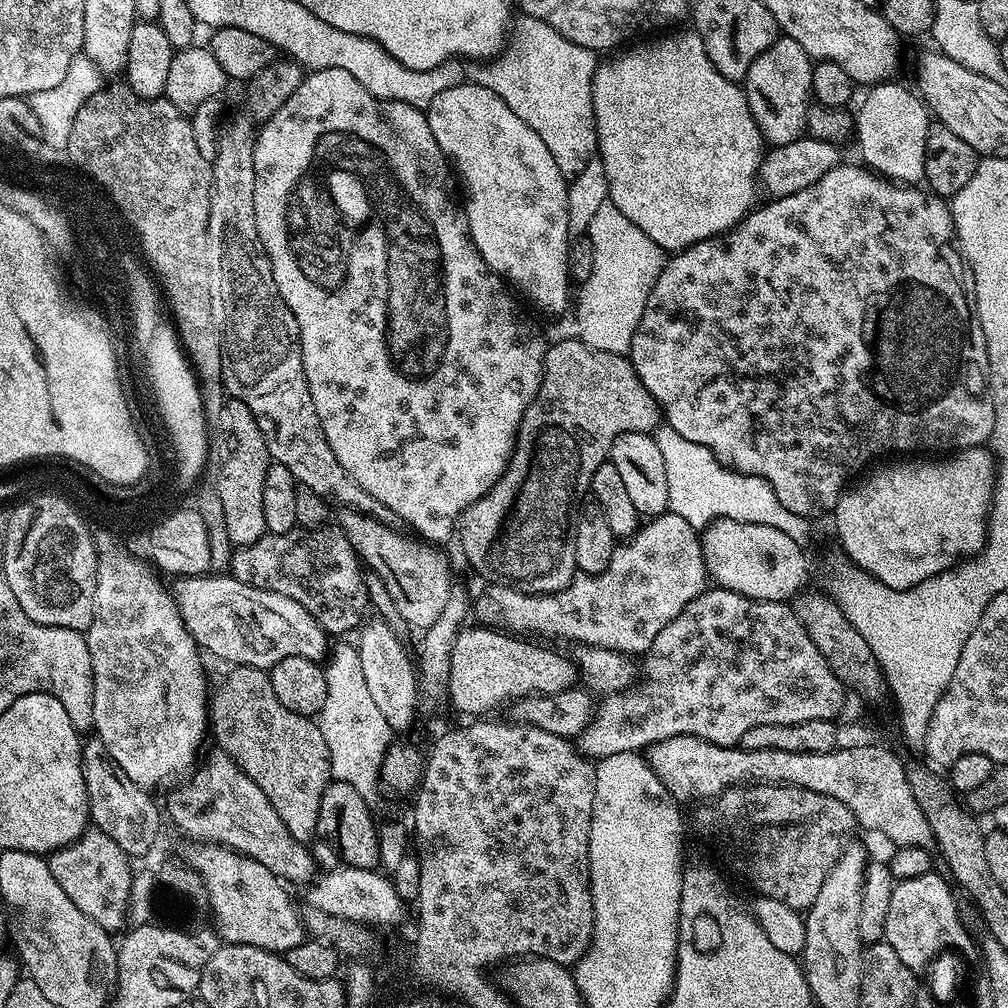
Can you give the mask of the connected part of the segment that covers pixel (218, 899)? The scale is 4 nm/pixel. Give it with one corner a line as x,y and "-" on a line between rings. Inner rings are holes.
192,842
187,845
188,856
186,863
195,872
202,874
202,882
208,891
208,907
210,916
216,919
215,931
224,944
245,944
246,946
258,946
262,950
270,950
287,954
291,948
298,946
306,939
306,929
301,909
296,909
291,898
288,897
289,889
266,866
260,862
254,862
248,856
241,856
239,852
231,852
229,848
223,848
221,844
206,844

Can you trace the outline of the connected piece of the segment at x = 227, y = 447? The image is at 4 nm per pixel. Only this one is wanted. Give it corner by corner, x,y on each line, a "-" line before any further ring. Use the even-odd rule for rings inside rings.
225,399
214,424
214,448
220,451
220,477
215,477
214,483
226,514
226,534
230,534
234,546
253,544
266,535
266,517
262,514
262,485
270,463
266,438
262,438
250,406
241,400

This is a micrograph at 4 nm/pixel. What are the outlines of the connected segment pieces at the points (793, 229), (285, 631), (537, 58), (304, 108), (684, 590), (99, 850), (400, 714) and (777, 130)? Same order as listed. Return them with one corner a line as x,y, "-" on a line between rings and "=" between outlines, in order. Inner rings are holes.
841,162
837,168
830,170
830,174
822,174
822,178
818,178
818,182
814,182
814,186
806,186
806,190
798,190
798,194
769,199
767,201
769,204
761,203
753,208
745,216
744,221
729,232
725,232
723,236
711,236
708,240
685,248
683,252
675,253
665,263
662,274
658,274
658,282
654,282
654,286
650,290
650,298
646,298
646,310
642,310
638,330
634,330
632,345
627,351
642,386
646,386
646,390
650,390
650,394
656,399
656,405
659,406
662,413
663,423
678,430
678,434
682,434
682,438
686,438
690,442
698,442
698,446
706,446
725,468
730,468
733,472
745,472
748,476
761,476
774,490
774,494
778,494
778,502
782,502
782,506
786,506
786,510
805,518
813,518
812,516
818,515
819,512
831,513
835,509
836,499
840,497
840,493
853,479
853,477
851,478
852,472
858,471
871,456
876,456
879,452
920,454
923,453
920,452
923,448
937,448
940,451
937,453
944,454
949,450
978,448
991,441
994,430
994,402
988,382
988,351
984,341
984,331
980,329
979,323
974,319
974,304
970,299
969,285
966,283
966,265
954,243
951,207
941,197
923,187
905,186
885,180
883,176
877,176
867,167
861,166
859,163
856,164
=
205,574
202,576
185,576
175,581
174,599
182,614
182,622
186,630
194,638
196,647
217,656
220,660
229,660
229,665
254,666
271,670
282,658
306,658
317,662
323,661
330,652
330,637
318,626
318,622
298,602
286,598
284,594
264,591
250,586
246,582
238,582
230,574
=
523,15
511,25
510,43
506,50
487,62
473,63
470,80
494,90
494,94
498,94
498,98
502,98
502,102
506,102
506,106
510,106
510,110
514,110
514,114
518,114
518,118
522,118
522,122
542,138
542,142
546,142
550,154
554,154
554,162
558,162
558,170
562,170
565,178
571,178
582,174
586,162
598,152
592,101
592,79
597,63
597,53
562,38
562,34
552,26
546,26
546,22
=
331,68
331,69
330,69
330,70
318,70
318,71
317,71
317,72
308,72
308,73
307,73
307,75
305,75
305,78
304,78
304,81
303,81
303,82
302,82
302,86
298,86
298,90
294,90
294,94
290,94
290,98
289,98
289,99
288,99
288,101
286,101
286,102
285,102
285,104
284,104
284,105
283,105
283,106
282,106
282,110
281,110
281,111
280,111
280,115
279,115
279,117
278,117
278,123
280,123
280,128
268,128
268,127
272,127
272,126
264,126
264,127
261,127
261,128
260,128
260,129
259,129
259,131
257,131
257,134
256,134
256,145
255,145
255,146
254,146
254,214
255,214
255,215
256,215
256,217
257,217
257,218
258,218
258,234
259,234
259,235
260,235
260,237
261,237
261,238
262,238
262,242
263,242
263,243
264,243
264,249
265,249
265,250
266,250
266,254
267,254
267,255
268,255
268,257
269,257
269,258
270,258
270,266
271,266
271,267
272,267
272,273
273,273
273,274
274,274
274,282
275,282
275,283
276,283
276,285
277,285
277,286
278,286
278,294
282,294
282,302
286,302
286,306
290,306
290,310
291,310
291,311
292,311
292,313
293,313
293,314
294,314
294,318
295,318
295,319
296,319
296,321
297,321
297,322
298,322
298,330
299,330
299,331
300,331
300,345
301,345
301,346
302,346
302,370
303,370
303,371
304,371
304,373
305,373
305,374
306,374
306,382
307,382
307,383
308,383
308,385
309,385
309,386
310,386
310,398
314,398
314,410
318,410
318,422
319,422
319,423
320,423
320,425
321,425
321,426
322,426
322,434
326,434
326,442
330,442
330,450
334,450
334,458
338,458
338,462
342,462
342,470
346,470
346,474
350,474
350,478
354,478
354,482
358,482
358,486
362,486
362,490
366,490
366,494
370,494
370,495
371,495
371,496
373,496
373,498
374,498
374,499
376,499
376,500
377,500
377,501
378,501
378,502
382,502
382,506
386,506
386,507
387,507
387,508
389,508
389,509
390,509
390,511
392,511
392,514
393,514
393,517
395,517
395,519
396,519
396,520
397,520
397,521
399,521
399,520
405,520
405,522
406,522
406,523
408,523
408,524
409,524
409,526
410,526
410,527
412,527
412,528
413,528
413,530
412,530
412,529
411,529
411,531
412,531
412,532
413,532
413,533
415,533
415,535
416,535
416,536
417,536
417,537
420,537
420,538
423,538
423,539
424,539
424,540
425,540
425,541
427,541
427,543
429,543
429,544
431,544
431,545
433,545
433,546
444,546
444,545
440,545
440,544
444,544
444,543
446,543
446,542
447,542
447,540
448,540
448,539
450,539
450,538
451,538
451,536
452,536
452,539
453,539
453,536
454,536
454,533
455,533
455,532
456,532
456,531
457,531
457,528
458,528
458,517
459,517
459,516
461,516
461,515
462,515
462,513
464,513
464,512
465,512
465,511
466,511
466,509
468,509
468,507
470,507
470,506
471,506
471,505
472,505
472,504
473,504
473,503
474,503
474,502
478,502
478,498
482,498
482,497
483,497
483,496
485,496
485,495
486,495
486,493
488,493
488,492
489,492
489,490
490,490
490,489
491,489
491,488
492,488
492,487
494,487
494,486
495,486
495,484
496,484
496,483
497,483
497,482
498,482
498,478
499,478
499,477
500,477
500,476
501,476
501,475
502,475
502,474
503,474
503,472
504,472
504,471
505,471
505,470
506,470
506,466
507,466
507,465
508,465
508,463
509,463
509,462
510,462
510,458
511,458
511,457
512,457
512,452
513,452
513,451
514,451
514,450
515,450
515,448
516,448
516,432
517,432
517,431
518,431
518,430
519,430
519,429
520,429
520,423
521,423
521,422
522,422
522,418
523,418
523,417
524,417
524,412
525,412
525,410
526,410
526,409
527,409
527,408
528,408
528,403
530,403
530,402
531,402
531,400
533,400
533,399
534,399
534,397
536,397
536,391
537,391
537,390
538,390
538,386
539,386
539,385
540,385
540,379
541,379
541,378
542,378
542,374
543,374
543,373
544,373
544,354
545,354
545,351
546,351
546,339
545,339
545,340
544,340
544,336
543,336
543,334
542,334
542,333
540,333
540,332
539,332
539,330
538,330
538,329
536,329
536,324
535,324
535,322
534,322
534,321
532,321
532,320
531,320
531,318
530,318
530,317
528,317
528,316
527,316
527,314
526,314
526,313
524,313
524,312
523,312
523,310
522,310
522,309
520,309
520,304
519,304
519,302
518,302
518,301
516,301
516,300
515,300
515,298
514,298
514,297
512,297
512,296
511,296
511,294
510,294
510,293
508,293
508,291
510,291
510,288
509,288
509,285
508,285
508,284
507,284
507,283
504,283
504,282
502,282
502,280
501,280
501,277
499,277
499,276
497,276
497,275
496,275
496,273
494,273
494,272
492,272
492,271
491,271
491,270
490,270
490,266
489,266
489,265
488,265
488,264
487,264
487,263
486,263
486,261
484,261
484,259
483,259
483,258
482,258
482,254
481,254
481,253
480,253
480,251
479,251
479,250
478,250
478,246
474,246
474,242
473,242
473,241
472,241
472,235
471,235
471,234
470,234
470,230
469,230
469,229
468,229
468,213
467,213
467,211
466,211
466,208
465,208
465,205
464,205
464,204
463,204
463,203
461,203
461,201
460,201
460,204
459,204
459,202
458,202
458,201
456,201
456,192
457,192
457,196
458,196
458,184
457,184
457,181
456,181
456,180
455,180
455,179
454,179
454,172
453,172
453,169
452,169
452,168
451,168
451,167
450,167
450,161
449,161
449,159
448,159
448,157
447,157
447,156
445,156
445,155
444,155
444,151
443,151
443,150
442,150
442,149
440,149
440,147
439,147
439,146
438,146
438,142
434,142
434,134
430,134
430,122
429,122
429,121
428,121
428,117
427,117
427,115
425,115
425,113
424,113
424,112
423,112
423,111
421,111
421,109
419,109
419,108
415,108
415,107
414,107
414,106
406,106
406,102
394,102
394,101
393,101
393,100
380,100
380,99
379,99
379,98
377,98
377,96
375,96
375,95
374,95
374,94
370,94
370,90
366,90
366,86
362,86
362,82
358,82
358,78
353,78
353,76
351,76
351,74
346,74
346,70
334,70
334,69
333,69
333,68
=
672,511
662,513
660,516
651,517
647,522
641,523
640,527
632,533
631,536
621,539
616,545
614,554
610,558
610,564
606,566
606,570
602,570
593,576
577,574
572,577
572,581
568,583
568,587
561,592
520,592
516,588
508,588
505,584
488,584
485,592
480,597
475,597
474,612
481,616
481,621
495,622
501,629
507,630
512,634
528,634
524,632
533,632
536,636
553,636
556,640
573,640
573,645
587,646
589,648
609,648
615,652
625,654
643,654
654,642
654,638
658,638
658,630
666,630
666,626
670,622
674,622
674,618
678,618
678,614
682,614
682,610
694,598
698,598
698,594
702,594
710,584
708,575
708,567
704,564
704,548
701,537
698,535
697,529
690,526
690,522
686,522
686,518
682,518
=
95,826
89,827
73,844
67,844
65,848
51,853
47,857
47,862
51,873
54,874
55,881
70,896
71,902
74,902
83,914
92,918
102,930
116,934
128,924
128,895
134,868
128,865
131,864
130,857
122,850
122,846
118,846
118,842
114,842
114,838
110,838
110,834
101,832
=
374,618
368,621
359,629
358,649
361,656
363,677
366,678
367,692
371,695
371,700
378,706
379,713
386,718
386,722
392,728
393,733
400,734
404,732
418,717
418,701
416,699
416,682
418,673
414,667
413,659
410,657
410,652
406,649
405,641
399,640
391,629
391,626
381,618
=
783,34
777,35
775,42
750,62
742,87
750,114
754,114
754,122
758,122
758,130
769,145
789,144
805,135
812,100
813,63
812,57
794,38

